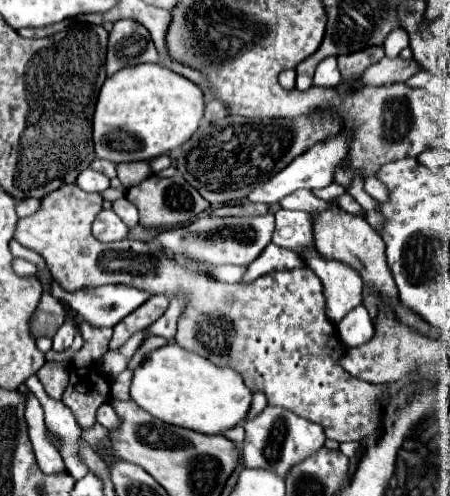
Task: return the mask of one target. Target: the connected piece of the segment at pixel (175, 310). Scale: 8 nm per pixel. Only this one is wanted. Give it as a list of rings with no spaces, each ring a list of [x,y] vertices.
[[[173,299],[169,303],[169,309],[165,311],[165,315],[161,319],[157,319],[147,331],[151,335],[159,335],[159,337],[165,337],[167,341],[173,341],[175,339],[175,331],[177,331],[177,317],[181,315],[181,301],[179,299]]]

